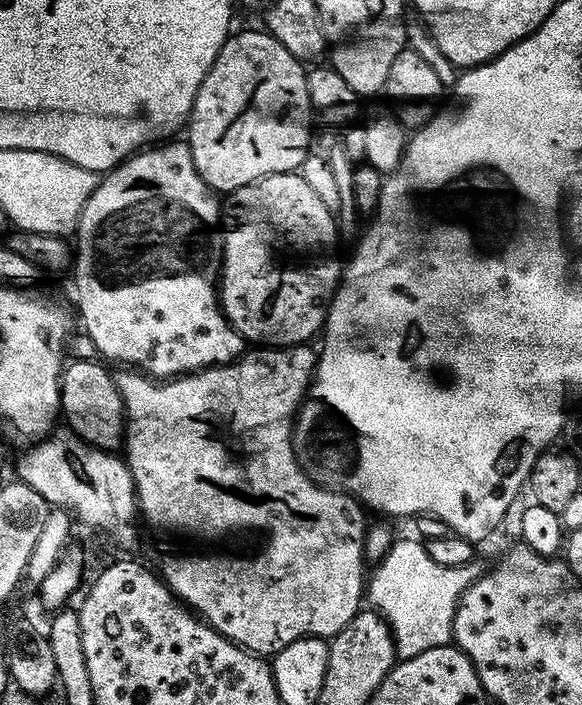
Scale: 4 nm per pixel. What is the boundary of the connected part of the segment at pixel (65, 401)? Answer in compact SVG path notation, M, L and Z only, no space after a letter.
M76 360L63 369L60 378L60 407L67 427L76 435L92 445L93 448L116 450L124 439L126 421L124 403L120 391L116 388L113 373L103 368L103 363L95 364L92 360Z

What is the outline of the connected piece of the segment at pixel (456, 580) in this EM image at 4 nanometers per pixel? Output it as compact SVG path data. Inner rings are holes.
M397 539L369 573L368 600L391 626L399 659L408 659L423 650L451 641L453 616L462 593L482 574L479 563L462 567L441 566L430 558L427 547L412 539Z

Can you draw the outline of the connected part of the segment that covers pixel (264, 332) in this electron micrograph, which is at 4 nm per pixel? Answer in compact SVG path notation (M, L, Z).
M299 171L287 172L286 174L270 174L263 176L261 180L256 180L252 184L247 184L239 188L237 192L231 193L226 200L226 216L232 219L232 225L223 229L224 233L224 262L218 281L218 291L220 293L220 306L224 309L224 317L240 331L245 341L256 346L275 346L286 348L293 344L302 344L311 341L311 336L321 331L324 326L324 319L328 317L328 304L332 300L332 295L336 293L336 285L340 283L342 275L342 260L336 257L336 242L338 243L337 217L330 210L326 210L326 205L314 194L314 189L308 185Z

